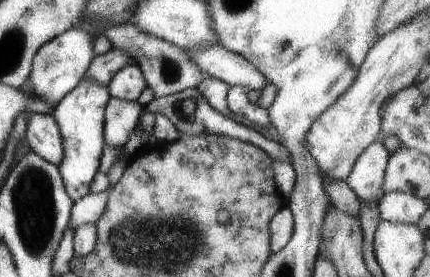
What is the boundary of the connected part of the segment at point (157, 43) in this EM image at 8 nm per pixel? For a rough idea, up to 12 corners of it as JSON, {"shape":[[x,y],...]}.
{"shape":[[130,19],[101,36],[133,56],[155,99],[207,78],[186,48]]}

